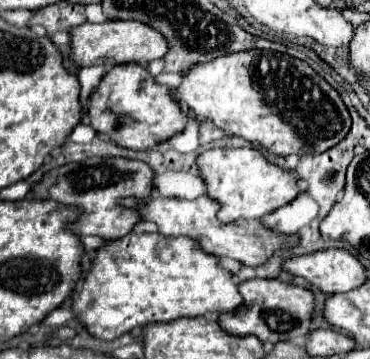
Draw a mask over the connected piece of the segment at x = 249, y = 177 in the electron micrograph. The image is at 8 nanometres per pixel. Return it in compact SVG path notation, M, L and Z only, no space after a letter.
M208 149L198 157L198 167L208 187L208 195L222 203L224 223L234 223L238 219L260 219L288 205L302 193L298 179L290 171L270 163L260 149Z

